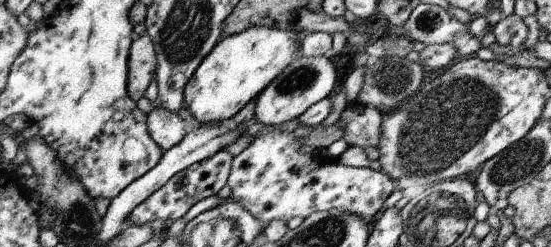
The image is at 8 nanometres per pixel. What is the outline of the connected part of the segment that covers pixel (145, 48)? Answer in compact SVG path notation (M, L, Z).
M146 34L133 42L129 58L129 95L135 101L144 97L157 74L157 53L153 40Z

